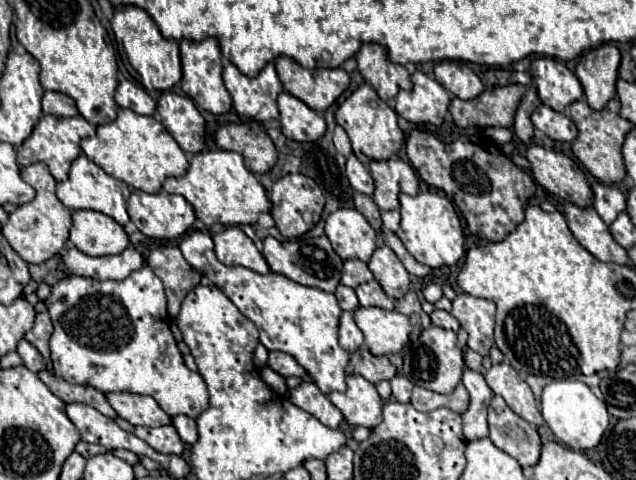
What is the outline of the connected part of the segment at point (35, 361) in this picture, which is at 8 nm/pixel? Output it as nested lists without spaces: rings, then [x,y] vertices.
[[[22,339],[22,341],[18,343],[16,351],[18,351],[18,355],[20,355],[20,357],[22,357],[22,361],[24,361],[24,365],[26,365],[30,371],[38,373],[38,371],[46,369],[44,357],[40,355],[40,351],[38,351],[34,345],[30,345],[26,339]]]

